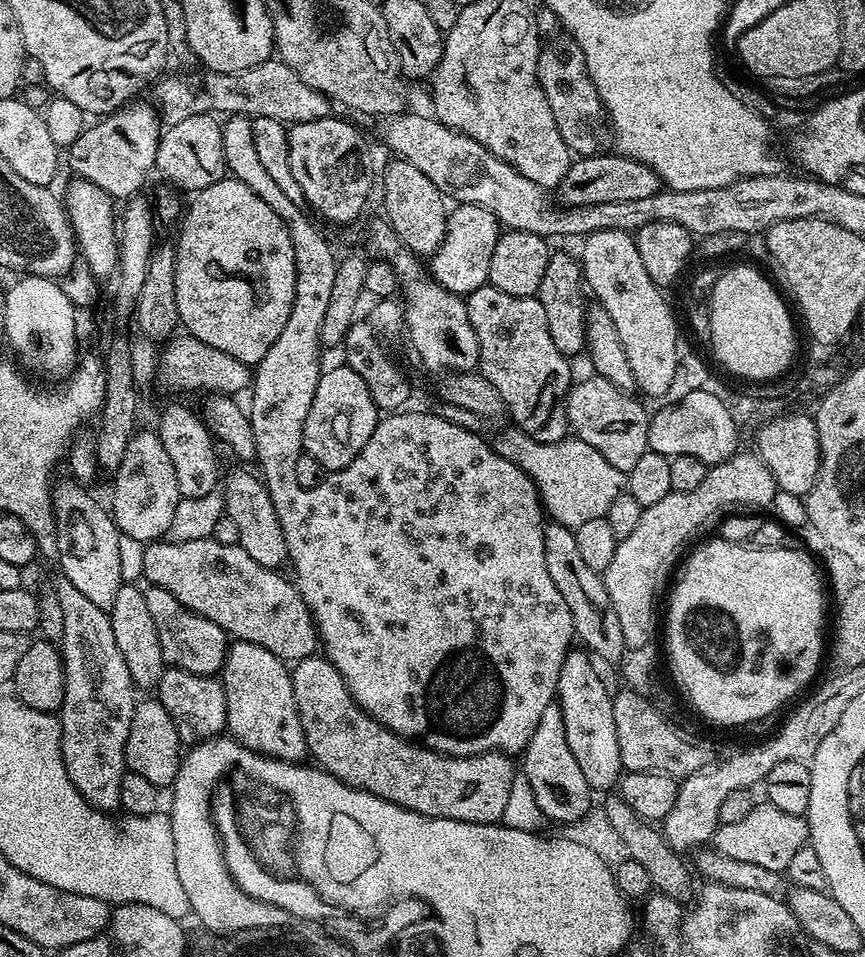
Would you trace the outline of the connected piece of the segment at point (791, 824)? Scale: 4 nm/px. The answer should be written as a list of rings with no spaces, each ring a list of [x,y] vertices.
[[[767,802],[756,803],[750,810],[750,814],[746,814],[746,818],[742,818],[742,822],[721,824],[710,841],[711,847],[721,852],[726,858],[735,858],[738,862],[750,862],[757,866],[763,866],[766,870],[782,873],[787,873],[793,854],[797,850],[802,850],[802,846],[807,843],[809,843],[807,819],[804,816],[786,814],[785,811],[778,810],[778,806]]]

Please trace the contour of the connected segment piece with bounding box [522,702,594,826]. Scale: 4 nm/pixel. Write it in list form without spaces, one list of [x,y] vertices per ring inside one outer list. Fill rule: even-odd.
[[[554,702],[546,706],[542,718],[538,718],[538,730],[534,730],[534,738],[530,738],[530,742],[525,746],[522,759],[522,774],[530,782],[530,790],[534,790],[534,798],[538,798],[538,806],[549,821],[557,820],[560,826],[572,824],[593,807],[593,793],[574,758],[574,753],[570,751],[564,712],[559,703]]]

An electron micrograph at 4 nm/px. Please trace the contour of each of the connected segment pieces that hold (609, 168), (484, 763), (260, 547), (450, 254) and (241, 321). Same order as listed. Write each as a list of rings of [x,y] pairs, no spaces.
[[[580,156],[573,159],[566,178],[560,183],[558,195],[565,205],[597,204],[598,202],[630,202],[634,198],[650,198],[650,194],[661,191],[660,175],[646,162],[632,156]]]
[[[323,654],[295,661],[290,671],[298,718],[306,734],[308,756],[316,759],[313,761],[324,771],[352,788],[374,794],[386,802],[394,802],[406,810],[414,810],[419,816],[450,818],[479,824],[498,824],[503,821],[506,801],[510,798],[510,786],[518,775],[517,769],[512,769],[511,755],[503,752],[483,752],[477,756],[444,756],[433,748],[425,748],[404,736],[399,736],[379,724],[369,712],[362,710],[362,706],[358,706],[340,671]]]
[[[236,467],[240,468],[234,469],[229,476],[227,473],[222,484],[224,511],[238,526],[240,548],[246,550],[246,554],[250,554],[250,558],[254,558],[254,562],[267,568],[279,569],[280,563],[288,560],[288,546],[274,508],[274,502],[268,493],[268,487],[255,471],[247,472],[244,469],[247,467]]]
[[[473,204],[455,205],[447,218],[446,234],[438,251],[431,257],[430,264],[440,268],[435,279],[456,295],[467,296],[487,283],[491,255],[500,236],[502,226],[493,212]]]
[[[225,178],[214,182],[214,186],[206,186],[200,192],[195,193],[191,200],[192,205],[189,206],[188,213],[185,214],[184,221],[180,224],[180,237],[174,240],[176,249],[174,294],[178,294],[180,323],[186,329],[187,335],[206,342],[206,346],[214,346],[214,350],[226,350],[226,354],[238,358],[242,363],[255,366],[260,363],[262,358],[266,358],[266,350],[270,350],[270,346],[274,346],[278,334],[282,334],[282,326],[286,326],[286,318],[290,318],[290,310],[294,302],[294,282],[296,281],[294,246],[290,246],[290,234],[286,230],[282,218],[278,218],[278,214],[274,214],[274,210],[270,210],[270,206],[266,206],[266,202],[262,202],[262,198],[258,198],[258,194],[254,194],[254,190],[250,190],[250,186],[237,180]]]

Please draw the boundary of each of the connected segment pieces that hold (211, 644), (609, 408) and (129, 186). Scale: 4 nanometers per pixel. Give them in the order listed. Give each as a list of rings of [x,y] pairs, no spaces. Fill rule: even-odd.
[[[148,586],[144,588],[144,597],[146,606],[154,617],[154,626],[158,630],[158,646],[162,646],[165,665],[190,670],[190,674],[216,676],[223,669],[230,643],[230,637],[222,630],[222,626],[182,606],[182,602],[178,602],[178,598],[170,594],[170,590]]]
[[[595,374],[589,376],[589,380],[577,379],[568,389],[566,414],[569,429],[575,439],[594,446],[594,450],[598,450],[598,454],[602,454],[610,466],[627,474],[634,470],[638,458],[649,452],[647,428],[650,412],[635,400],[635,395],[624,392],[613,382]]]
[[[129,103],[101,117],[94,126],[85,127],[83,134],[66,150],[66,160],[76,172],[74,174],[92,185],[101,186],[114,200],[135,197],[156,165],[162,122],[151,103],[136,103]]]

